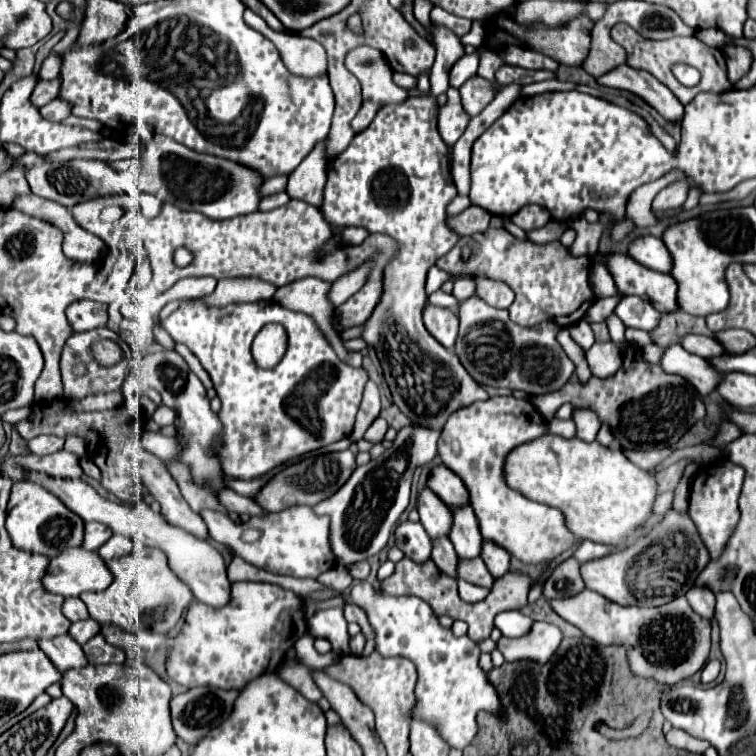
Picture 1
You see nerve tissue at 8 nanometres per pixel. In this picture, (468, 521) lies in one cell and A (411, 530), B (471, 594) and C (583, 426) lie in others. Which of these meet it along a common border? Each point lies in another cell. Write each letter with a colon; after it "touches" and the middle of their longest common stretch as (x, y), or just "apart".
A: apart
B: apart
C: apart

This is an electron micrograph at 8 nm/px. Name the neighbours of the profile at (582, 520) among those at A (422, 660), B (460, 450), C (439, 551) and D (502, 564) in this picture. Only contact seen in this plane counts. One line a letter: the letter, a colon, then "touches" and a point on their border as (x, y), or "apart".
A: apart
B: touches (528, 497)
C: apart
D: apart

